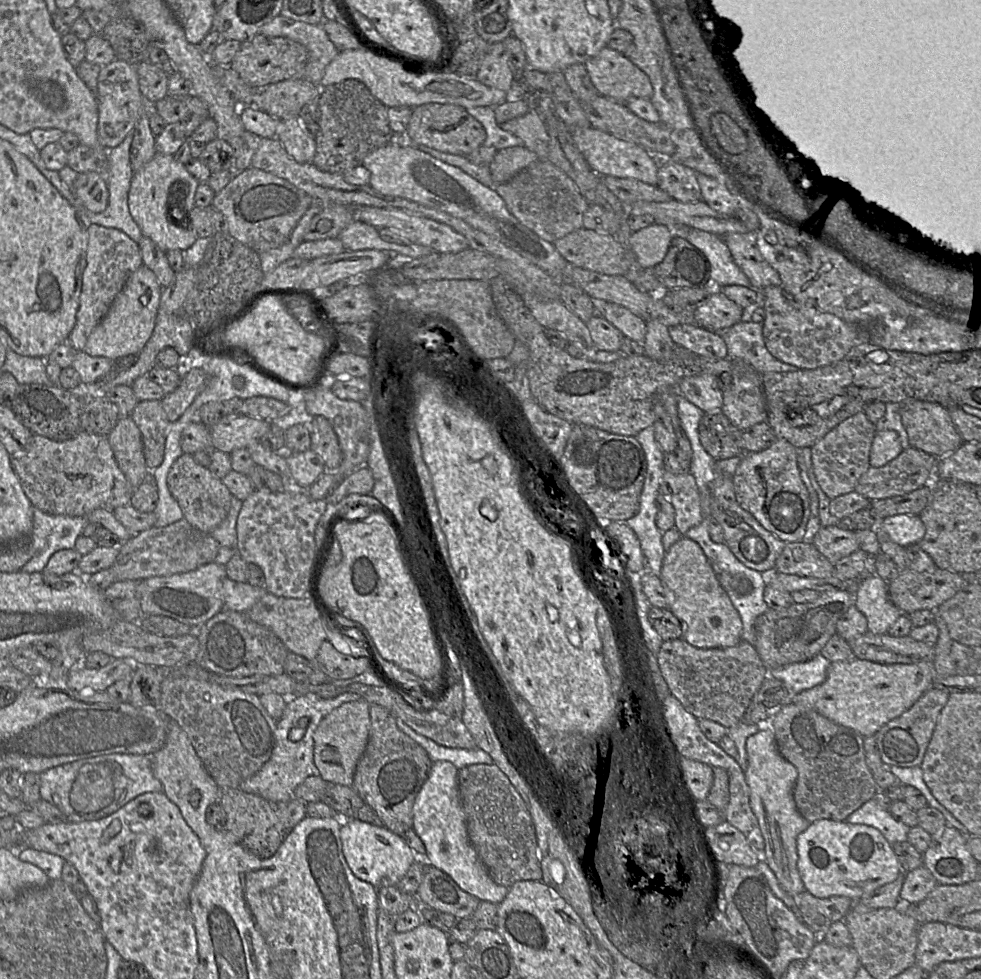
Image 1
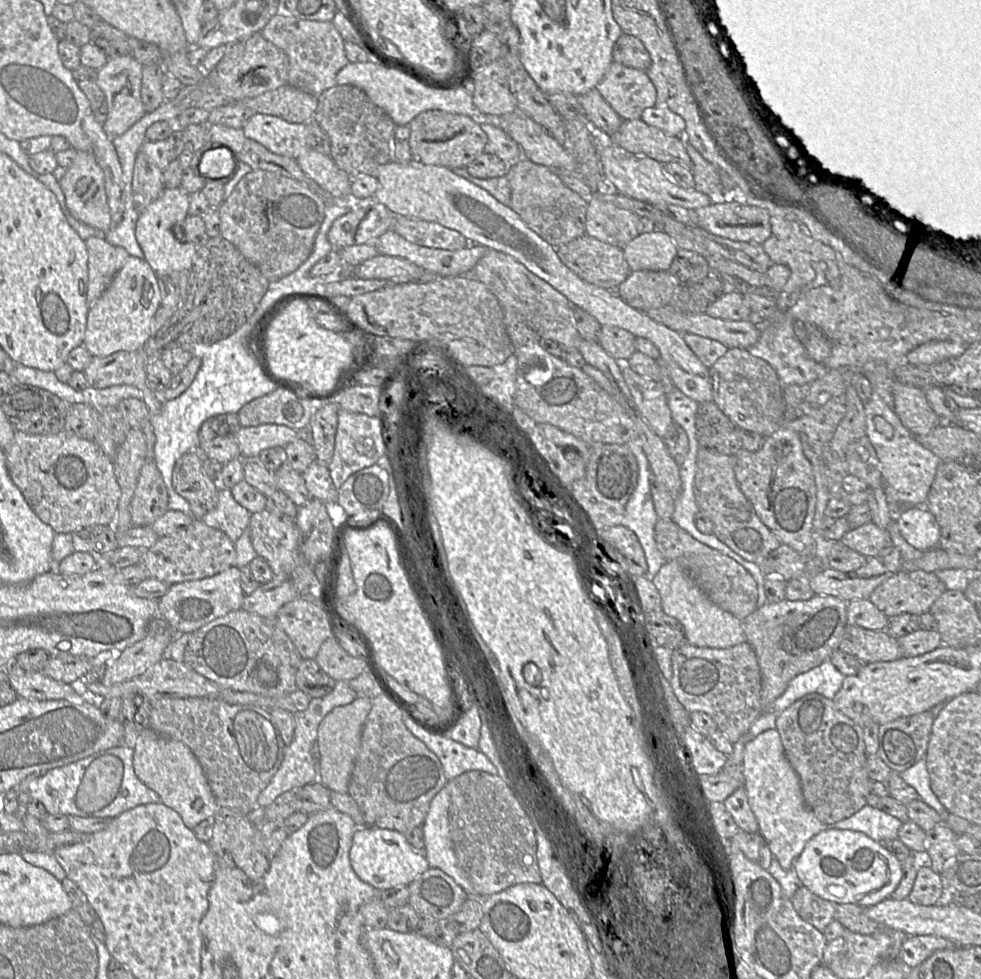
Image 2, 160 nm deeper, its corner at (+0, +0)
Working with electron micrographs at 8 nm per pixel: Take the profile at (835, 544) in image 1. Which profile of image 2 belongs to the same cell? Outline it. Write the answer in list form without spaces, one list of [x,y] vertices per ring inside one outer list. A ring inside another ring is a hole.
[[[872,522],[851,528],[840,542],[867,558],[877,558],[883,549],[891,545],[888,531]]]

